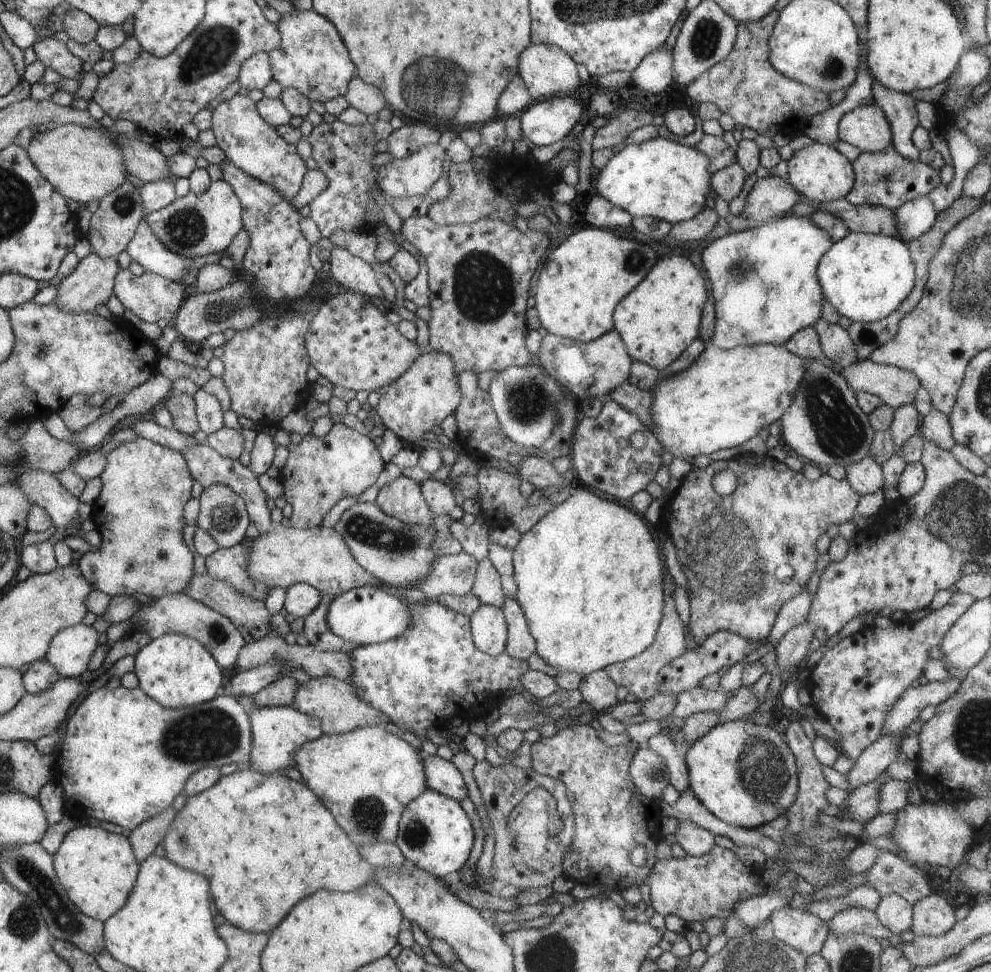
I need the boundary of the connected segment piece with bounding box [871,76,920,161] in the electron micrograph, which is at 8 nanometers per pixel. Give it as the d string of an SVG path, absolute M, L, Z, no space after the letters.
M872 76L872 92L875 104L883 109L891 123L893 144L904 158L919 161L919 150L912 142L912 135L919 124L915 100L910 94L904 94L884 86L876 77Z

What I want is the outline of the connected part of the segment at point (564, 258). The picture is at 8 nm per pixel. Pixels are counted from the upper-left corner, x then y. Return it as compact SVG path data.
M591 226L572 233L548 254L544 266L539 268L534 300L542 327L553 335L583 343L606 335L614 328L615 306L644 280L659 257L660 255L652 248L651 241L643 243L634 238L622 238L622 236L616 236L614 232L609 232L608 229Z

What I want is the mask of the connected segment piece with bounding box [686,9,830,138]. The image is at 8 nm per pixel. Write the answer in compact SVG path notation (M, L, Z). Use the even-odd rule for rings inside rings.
M772 9L762 19L739 22L731 54L686 88L694 104L714 103L722 113L732 116L739 127L747 126L771 138L800 133L814 115L830 108L827 93L788 78L771 65L768 39L778 15L779 11Z

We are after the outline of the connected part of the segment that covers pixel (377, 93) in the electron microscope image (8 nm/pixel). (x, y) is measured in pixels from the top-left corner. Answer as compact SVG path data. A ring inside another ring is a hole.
M358 75L351 80L344 97L350 107L366 115L380 112L388 103L380 88L364 82Z

